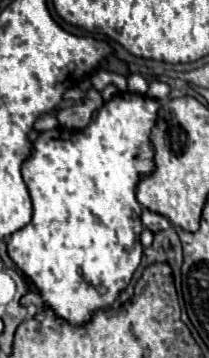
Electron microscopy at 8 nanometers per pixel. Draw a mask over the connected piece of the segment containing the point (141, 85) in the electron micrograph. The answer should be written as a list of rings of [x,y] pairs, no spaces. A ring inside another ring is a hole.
[[[130,74],[127,77],[128,91],[137,94],[146,94],[148,81],[140,74]]]

